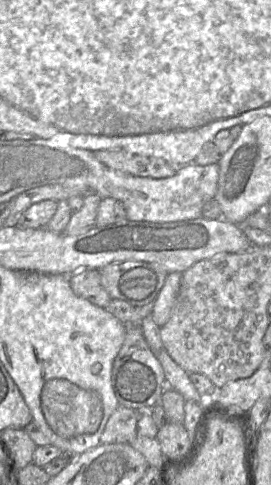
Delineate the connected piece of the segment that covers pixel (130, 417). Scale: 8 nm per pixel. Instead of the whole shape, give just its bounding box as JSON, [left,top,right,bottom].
[100,405,139,444]

